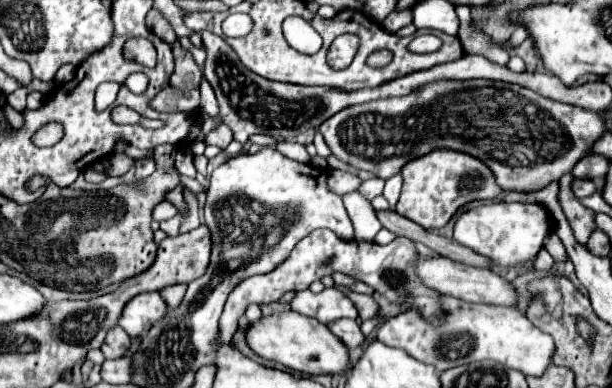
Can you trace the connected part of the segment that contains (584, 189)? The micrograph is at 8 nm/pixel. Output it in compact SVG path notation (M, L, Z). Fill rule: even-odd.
M575 179L573 181L573 193L583 199L583 197L589 197L595 193L595 183L591 179Z

